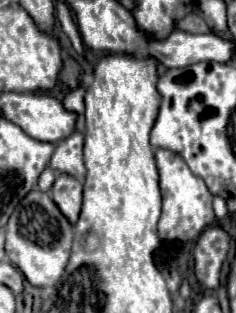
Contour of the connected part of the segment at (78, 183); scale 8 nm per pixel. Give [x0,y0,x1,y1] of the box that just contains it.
[50,174,82,224]

